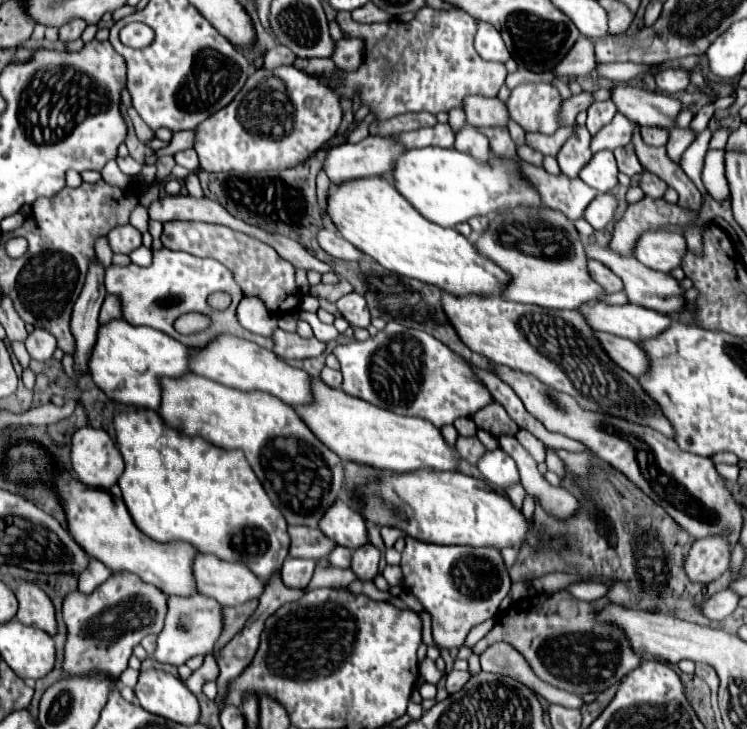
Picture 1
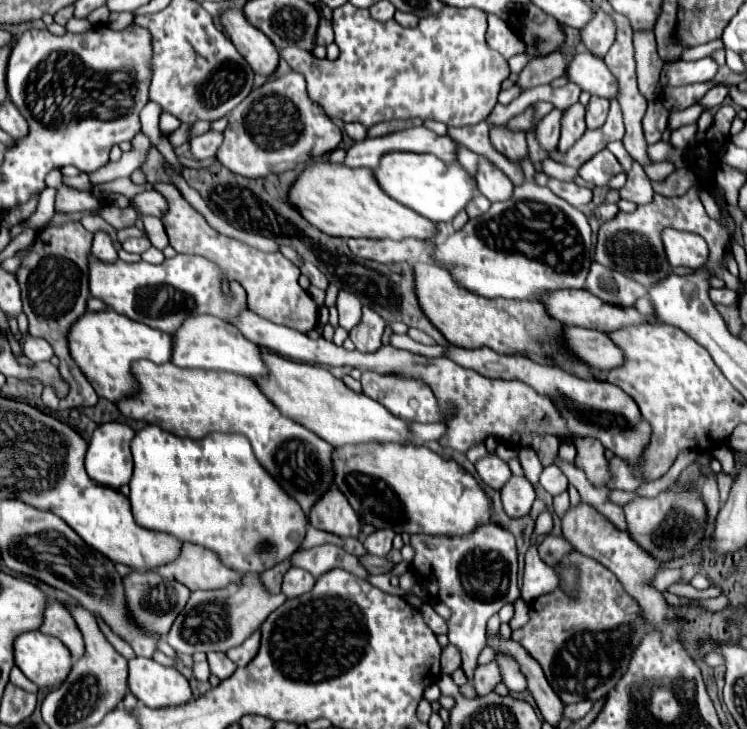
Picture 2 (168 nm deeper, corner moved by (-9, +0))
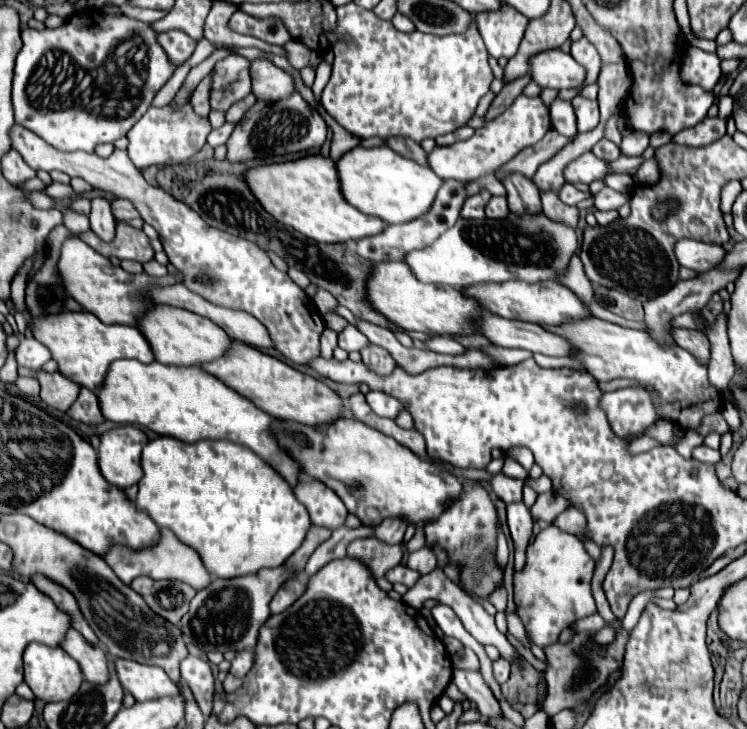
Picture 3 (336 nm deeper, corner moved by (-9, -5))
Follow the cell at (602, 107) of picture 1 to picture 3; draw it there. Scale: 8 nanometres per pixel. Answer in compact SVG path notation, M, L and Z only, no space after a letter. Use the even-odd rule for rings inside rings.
M578 94L578 96L572 98L572 106L574 106L574 112L576 112L578 132L588 132L588 130L596 128L596 124L600 122L600 112L598 112L596 100L588 100L588 98Z

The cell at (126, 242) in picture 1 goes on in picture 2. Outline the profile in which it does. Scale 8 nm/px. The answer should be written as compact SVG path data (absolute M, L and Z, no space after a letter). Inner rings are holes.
M130 237L130 239L126 239L124 241L124 251L128 251L128 253L144 253L146 249L150 249L150 241L148 239L136 239L136 237Z

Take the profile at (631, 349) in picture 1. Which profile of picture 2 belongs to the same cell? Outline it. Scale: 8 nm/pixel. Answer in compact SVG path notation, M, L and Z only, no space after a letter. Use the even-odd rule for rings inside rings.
M572 327L572 331L568 331L568 339L572 339L572 347L576 347L592 367L604 373L624 365L624 351L602 331Z

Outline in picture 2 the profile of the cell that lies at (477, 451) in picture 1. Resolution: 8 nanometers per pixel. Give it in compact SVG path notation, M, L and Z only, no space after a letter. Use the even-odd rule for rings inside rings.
M486 453L480 461L476 461L476 471L480 475L480 479L492 487L492 489L502 489L502 485L510 479L510 469L506 465L506 461L502 461L496 453Z

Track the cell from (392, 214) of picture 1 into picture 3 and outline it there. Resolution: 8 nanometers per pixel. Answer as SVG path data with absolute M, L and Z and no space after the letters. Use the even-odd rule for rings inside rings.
M320 154L288 160L280 164L264 164L244 172L244 182L260 206L278 222L316 242L348 242L374 236L384 230L384 222L376 216L362 214L352 208L340 194L338 172L334 160Z

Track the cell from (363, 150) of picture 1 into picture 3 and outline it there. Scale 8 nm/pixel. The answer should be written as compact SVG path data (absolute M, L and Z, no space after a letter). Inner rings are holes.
M522 94L498 118L490 120L480 130L476 130L472 138L456 142L452 146L436 146L428 154L428 162L430 162L430 168L444 180L454 178L454 180L472 182L482 178L484 174L496 172L502 164L512 160L518 152L542 140L550 128L552 128L550 112L548 112L548 106L542 102L542 98L538 96L530 98Z

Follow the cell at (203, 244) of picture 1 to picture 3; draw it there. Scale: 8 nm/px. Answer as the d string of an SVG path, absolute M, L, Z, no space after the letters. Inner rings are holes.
M18 124L12 128L12 144L14 150L22 154L24 162L34 170L60 170L70 178L82 178L94 188L110 192L116 198L130 200L140 218L160 234L170 264L176 266L180 274L184 274L182 284L216 306L252 314L266 326L274 348L282 356L294 364L308 364L320 356L320 334L324 330L324 320L306 292L296 286L288 274L280 272L266 256L266 252L256 244L210 228L192 208L186 208L186 204L178 202L162 188L148 184L140 170L130 162L126 150L114 148L108 158L100 158L88 152L68 154L52 148L50 144L44 144L44 140Z

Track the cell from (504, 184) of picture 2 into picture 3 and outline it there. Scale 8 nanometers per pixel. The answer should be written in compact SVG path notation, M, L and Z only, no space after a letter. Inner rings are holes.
M492 196L490 202L488 202L488 206L486 206L486 216L488 218L496 218L496 220L504 220L508 214L510 214L510 210L508 210L506 198Z

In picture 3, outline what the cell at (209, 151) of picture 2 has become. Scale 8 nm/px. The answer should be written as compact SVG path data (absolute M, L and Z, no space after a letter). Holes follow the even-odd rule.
M224 122L220 128L216 128L216 130L212 130L212 132L208 134L208 144L210 144L212 148L216 148L216 146L220 146L220 144L226 144L228 136L232 134L232 128L234 128L232 122Z

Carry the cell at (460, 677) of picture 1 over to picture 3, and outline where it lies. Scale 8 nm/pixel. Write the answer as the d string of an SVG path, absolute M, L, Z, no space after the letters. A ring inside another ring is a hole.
M498 658L494 660L494 678L498 680L498 684L504 684L510 676L510 662L506 658Z

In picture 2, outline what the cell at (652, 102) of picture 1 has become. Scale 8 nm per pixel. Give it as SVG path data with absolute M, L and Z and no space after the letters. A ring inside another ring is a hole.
M580 53L568 63L566 77L572 83L578 83L590 95L604 99L618 99L618 79L610 73L602 57Z

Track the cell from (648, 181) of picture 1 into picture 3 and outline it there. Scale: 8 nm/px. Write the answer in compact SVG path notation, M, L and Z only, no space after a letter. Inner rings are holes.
M602 188L594 194L594 210L618 210L628 202L628 194L616 192L612 188Z

